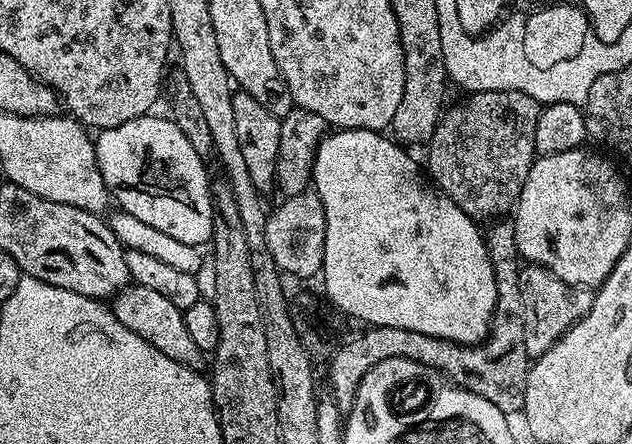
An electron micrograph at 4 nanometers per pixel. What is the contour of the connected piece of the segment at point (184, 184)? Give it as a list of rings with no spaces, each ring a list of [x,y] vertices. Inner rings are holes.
[[[144,116],[98,131],[95,155],[103,183],[126,214],[153,224],[181,244],[202,247],[215,233],[215,211],[204,159],[194,152],[170,117]]]

